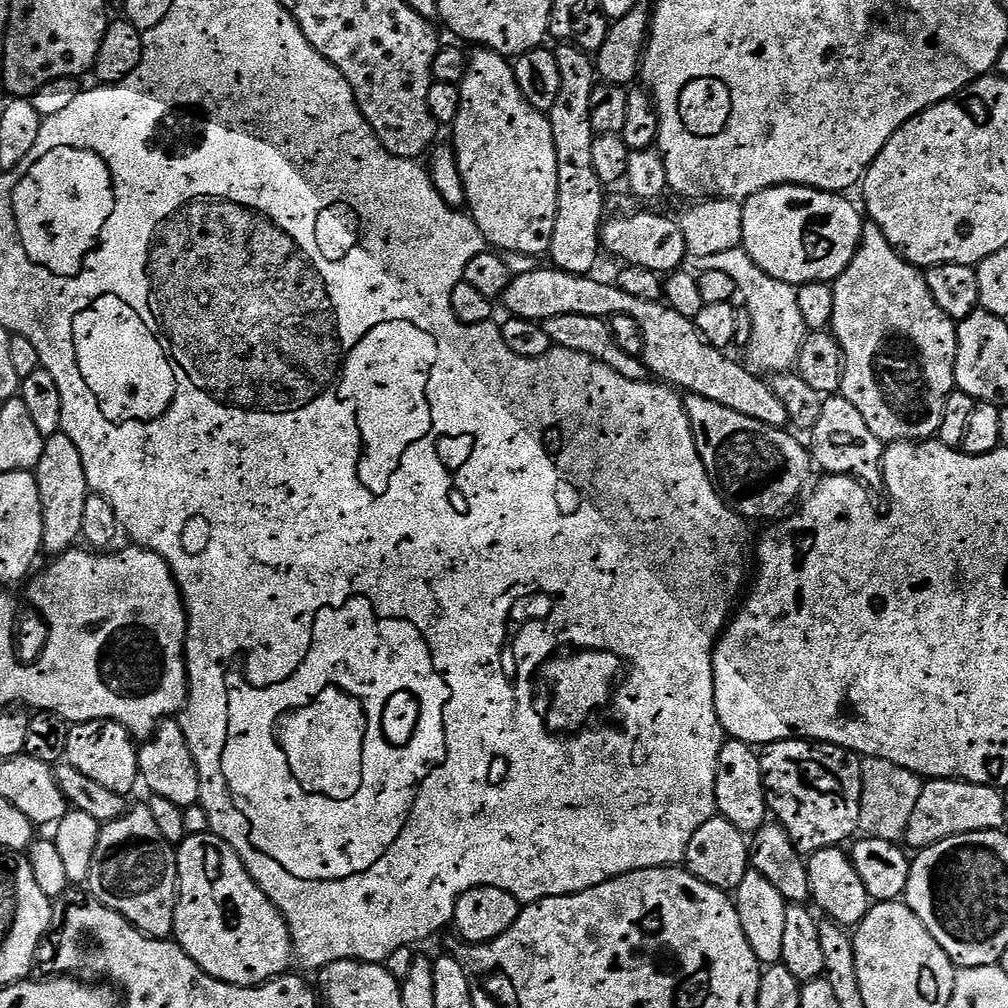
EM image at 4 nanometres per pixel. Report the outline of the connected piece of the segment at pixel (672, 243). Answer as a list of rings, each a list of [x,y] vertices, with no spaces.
[[[636,212],[633,216],[620,216],[617,220],[605,219],[600,230],[600,243],[603,251],[608,252],[618,259],[624,260],[625,265],[633,264],[642,266],[646,270],[654,270],[661,274],[671,274],[679,272],[685,267],[684,260],[689,259],[688,246],[686,244],[686,234],[682,234],[682,226],[668,216],[659,216],[656,212]]]

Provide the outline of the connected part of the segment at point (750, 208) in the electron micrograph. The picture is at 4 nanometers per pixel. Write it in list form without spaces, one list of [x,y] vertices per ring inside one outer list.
[[[779,184],[777,188],[764,188],[749,200],[743,201],[742,246],[750,258],[754,258],[756,265],[766,270],[770,278],[778,278],[778,282],[793,286],[834,282],[843,274],[846,266],[850,266],[866,223],[861,209],[856,209],[848,198],[844,194],[820,192],[816,188],[804,188],[800,184]]]

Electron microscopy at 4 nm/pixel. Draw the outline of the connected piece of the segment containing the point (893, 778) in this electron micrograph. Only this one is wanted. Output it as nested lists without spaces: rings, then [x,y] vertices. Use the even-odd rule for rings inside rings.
[[[875,758],[864,760],[862,774],[862,810],[860,811],[859,831],[865,837],[873,836],[893,842],[903,841],[906,826],[910,823],[910,813],[922,794],[925,781],[915,772],[906,770],[894,762]]]

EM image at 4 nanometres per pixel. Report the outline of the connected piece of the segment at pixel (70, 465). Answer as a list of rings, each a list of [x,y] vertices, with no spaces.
[[[63,430],[45,439],[42,458],[38,458],[34,475],[38,482],[38,494],[42,498],[43,551],[51,554],[66,552],[81,539],[82,518],[90,489],[86,482],[82,454],[78,454],[78,446],[70,442]]]

